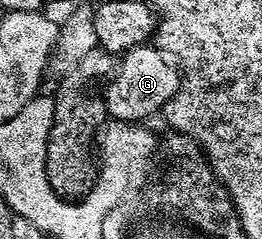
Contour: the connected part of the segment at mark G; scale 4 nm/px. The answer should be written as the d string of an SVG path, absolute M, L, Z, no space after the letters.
M145 44L127 50L119 59L114 73L107 79L102 97L109 115L117 122L143 123L151 114L159 115L164 105L180 87L180 72L175 61L155 45Z

